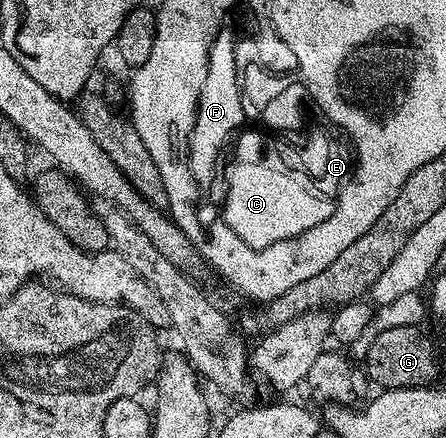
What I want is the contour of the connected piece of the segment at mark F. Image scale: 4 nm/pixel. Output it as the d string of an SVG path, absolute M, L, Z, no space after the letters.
M217 27L215 36L205 44L205 58L204 79L203 83L200 83L199 94L196 95L191 130L188 131L184 140L188 172L196 183L211 181L215 151L221 139L227 133L233 133L231 127L241 117L239 97L245 91L245 69L243 69L243 53L239 53L239 35L229 35L223 27Z

